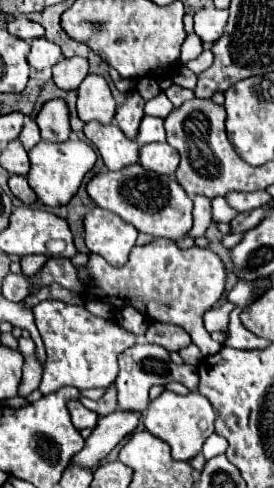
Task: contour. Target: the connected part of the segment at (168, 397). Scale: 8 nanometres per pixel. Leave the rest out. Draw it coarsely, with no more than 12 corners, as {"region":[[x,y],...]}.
{"region":[[164,391],[150,401],[146,431],[176,461],[192,461],[214,433],[200,393]]}

